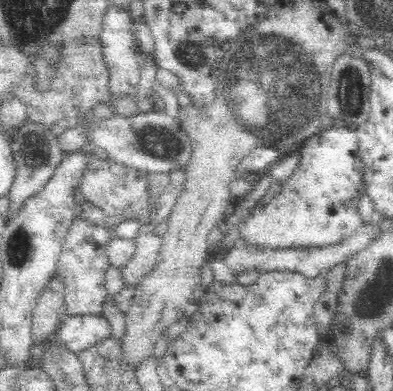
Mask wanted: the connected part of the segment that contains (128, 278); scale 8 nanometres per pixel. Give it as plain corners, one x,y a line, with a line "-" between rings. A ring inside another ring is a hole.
155,222
144,224
140,233
134,238
133,254
119,268
123,286
133,287
139,284
148,272
151,272
151,268
157,260
157,252
161,242
161,237
154,232
156,225

